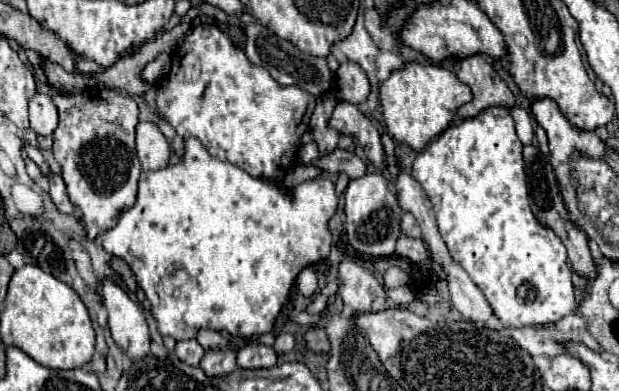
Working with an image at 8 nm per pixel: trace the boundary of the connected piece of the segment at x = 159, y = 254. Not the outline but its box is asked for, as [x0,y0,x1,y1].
[100,138,338,340]

